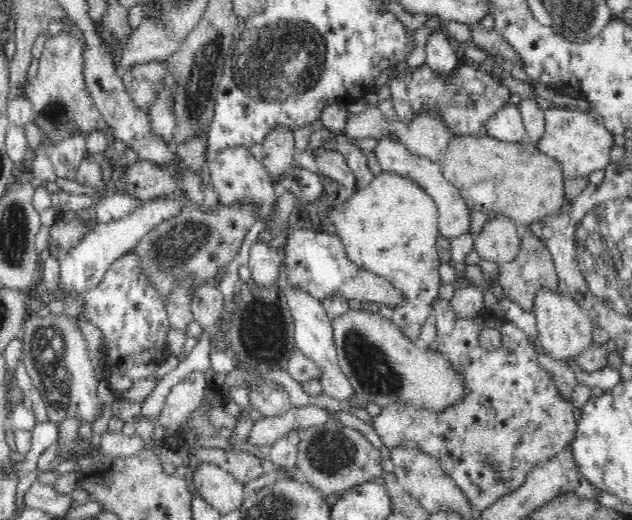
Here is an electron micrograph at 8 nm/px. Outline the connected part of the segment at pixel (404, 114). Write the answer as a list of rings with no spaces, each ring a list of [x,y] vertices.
[[[467,61],[457,67],[455,73],[447,79],[441,79],[432,73],[431,68],[425,63],[421,67],[398,74],[389,81],[391,103],[401,120],[408,122],[416,110],[425,106],[435,108],[441,118],[453,128],[455,135],[464,137],[466,134],[477,135],[481,126],[501,108],[505,107],[511,97],[511,90],[496,85],[492,76],[475,68]]]

